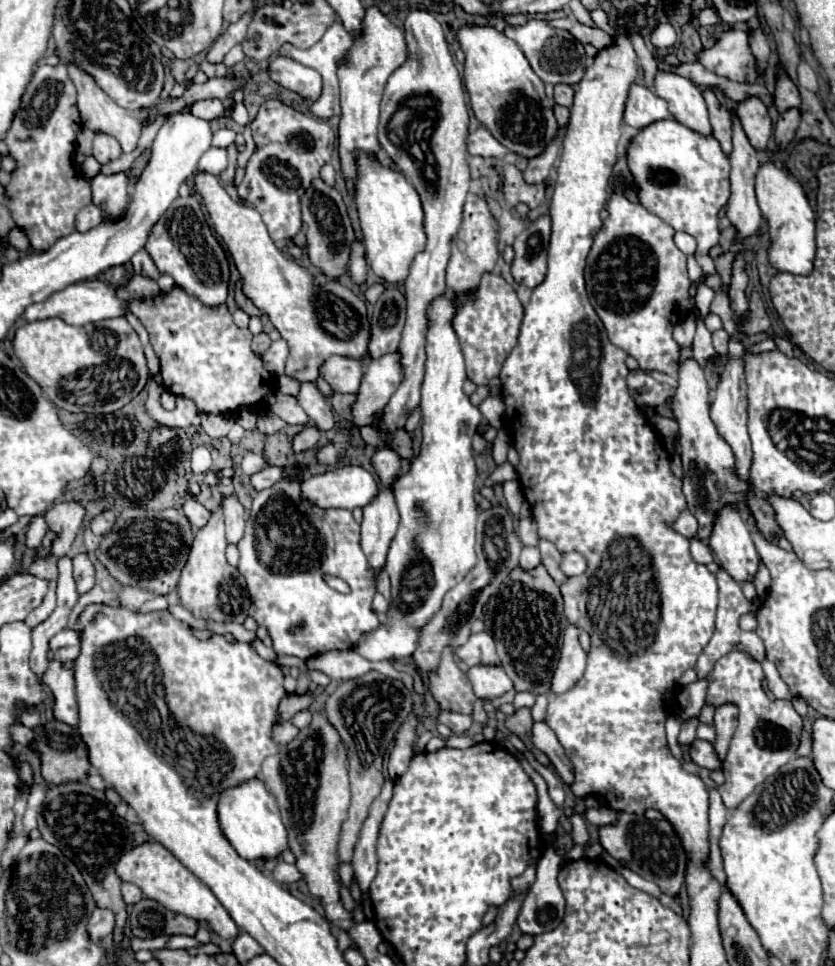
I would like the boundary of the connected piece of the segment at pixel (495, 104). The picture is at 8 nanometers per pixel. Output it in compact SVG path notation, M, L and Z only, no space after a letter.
M464 25L458 41L466 53L464 85L476 119L512 153L534 159L558 137L554 103L544 95L542 79L532 71L520 47L494 27Z

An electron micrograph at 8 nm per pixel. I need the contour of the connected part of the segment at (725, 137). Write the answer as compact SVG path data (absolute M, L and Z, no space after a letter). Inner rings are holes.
M712 89L704 91L704 99L708 105L710 113L710 123L712 123L712 135L720 143L722 151L726 155L732 153L732 127L734 127L734 115L726 107L720 105L716 93Z

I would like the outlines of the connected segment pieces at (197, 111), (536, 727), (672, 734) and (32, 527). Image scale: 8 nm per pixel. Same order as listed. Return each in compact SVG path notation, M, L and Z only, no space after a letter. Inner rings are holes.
M206 99L206 101L198 101L192 105L190 109L192 115L200 117L200 119L206 119L206 121L214 121L218 117L224 115L224 107L222 107L222 101L220 99Z
M536 721L532 725L532 743L534 743L536 749L540 749L540 751L544 751L548 755L548 759L552 761L552 765L554 765L556 773L560 775L560 779L570 785L572 783L572 777L574 777L572 763L566 757L562 745L558 743L556 733L544 721Z
M670 717L666 721L666 733L668 733L668 745L670 751L676 753L676 757L680 757L680 747L678 747L678 731L680 731L680 719L678 717Z
M38 515L38 517L34 517L34 519L32 519L32 523L28 525L26 541L24 541L24 543L26 543L26 547L36 549L36 547L40 545L40 541L42 541L44 533L46 533L46 521L44 521L44 517L42 517L42 515Z

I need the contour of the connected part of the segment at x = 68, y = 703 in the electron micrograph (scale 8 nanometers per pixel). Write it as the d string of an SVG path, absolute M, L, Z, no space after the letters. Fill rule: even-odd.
M50 661L42 681L52 689L54 717L58 721L70 725L72 729L76 729L78 727L78 705L76 705L76 695L74 695L72 669L64 669L64 665L60 661Z

